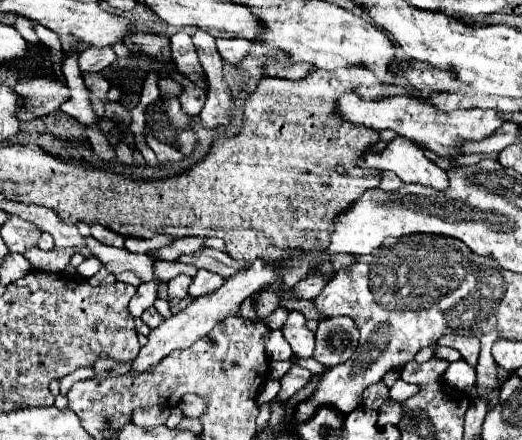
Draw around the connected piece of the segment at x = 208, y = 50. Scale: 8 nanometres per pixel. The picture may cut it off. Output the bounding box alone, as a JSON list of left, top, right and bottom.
[193,29,233,129]

